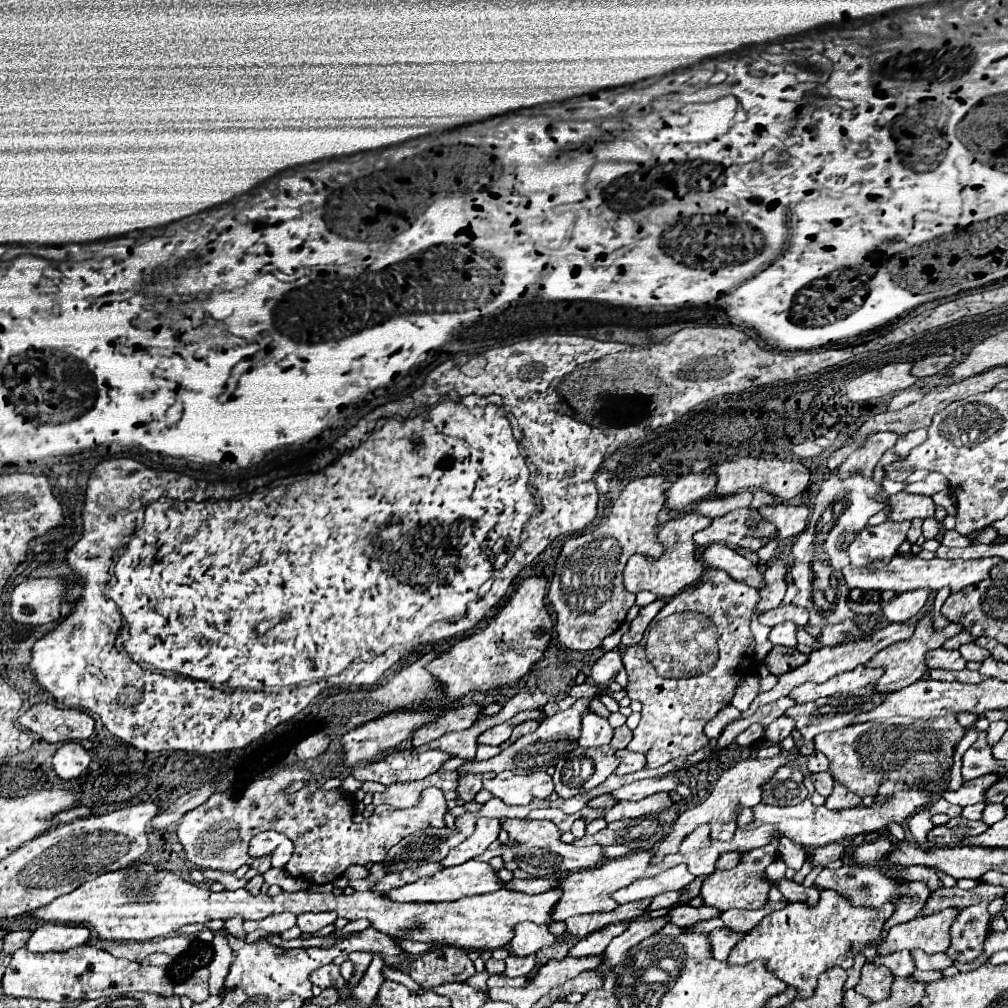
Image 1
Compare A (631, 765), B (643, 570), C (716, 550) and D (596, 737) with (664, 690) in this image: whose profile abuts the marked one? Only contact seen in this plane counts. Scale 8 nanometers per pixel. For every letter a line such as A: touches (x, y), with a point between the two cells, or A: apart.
A: touches (639, 752)
B: touches (695, 581)
C: touches (733, 577)
D: apart

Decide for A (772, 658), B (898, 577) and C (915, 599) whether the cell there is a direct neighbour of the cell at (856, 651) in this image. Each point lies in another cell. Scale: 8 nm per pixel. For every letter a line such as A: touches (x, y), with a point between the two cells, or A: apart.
A: touches (795, 668)
B: apart
C: touches (895, 622)

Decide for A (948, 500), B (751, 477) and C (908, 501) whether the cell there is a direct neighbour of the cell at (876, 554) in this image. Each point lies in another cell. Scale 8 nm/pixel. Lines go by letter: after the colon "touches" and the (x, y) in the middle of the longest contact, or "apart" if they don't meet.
A: apart
B: apart
C: touches (899, 521)

